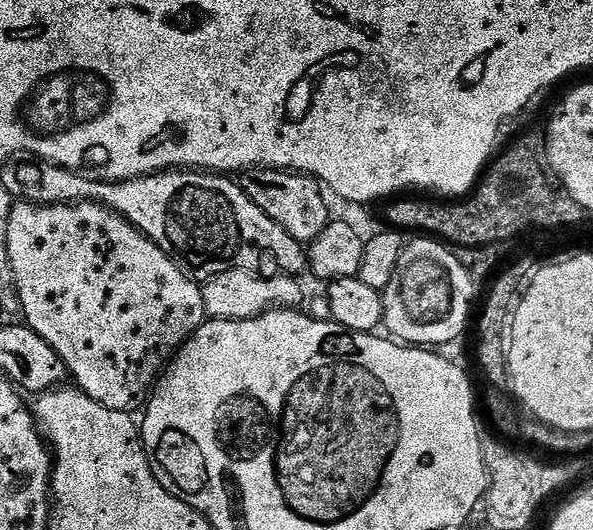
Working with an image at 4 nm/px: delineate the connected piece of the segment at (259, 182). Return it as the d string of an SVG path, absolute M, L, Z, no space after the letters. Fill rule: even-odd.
M255 168L241 175L240 185L247 196L253 200L268 217L274 221L288 236L303 244L315 242L332 221L330 206L326 203L324 187L316 178L308 174L296 174L289 170L272 170Z

